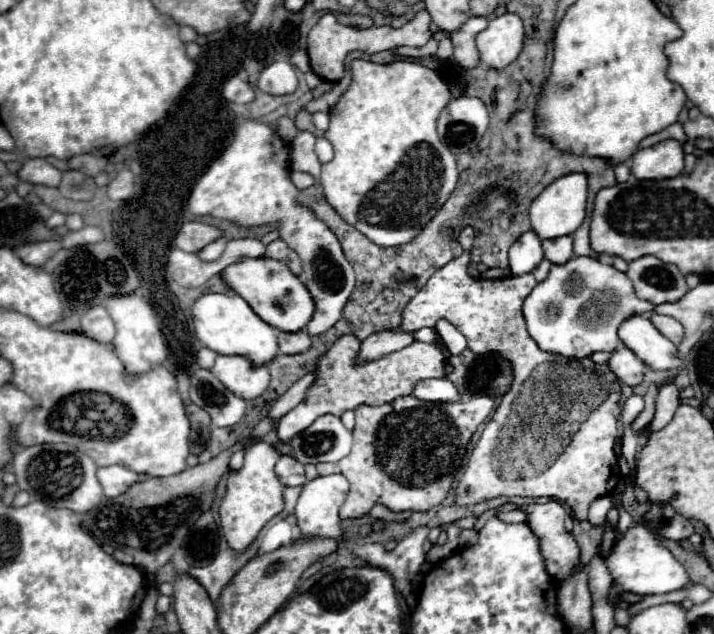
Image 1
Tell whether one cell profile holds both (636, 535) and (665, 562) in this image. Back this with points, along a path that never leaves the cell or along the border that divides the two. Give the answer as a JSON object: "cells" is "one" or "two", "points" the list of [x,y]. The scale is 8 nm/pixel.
{"cells":"one","points":[[649,548]]}

